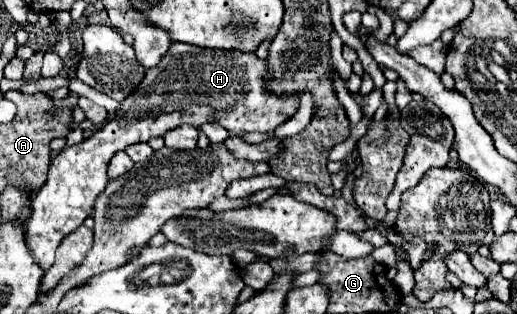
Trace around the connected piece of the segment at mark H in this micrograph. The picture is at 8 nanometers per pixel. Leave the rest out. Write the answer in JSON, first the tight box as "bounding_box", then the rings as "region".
{"bounding_box":[25,43,299,271],"region":[[[173,43],[169,47],[169,53],[165,53],[165,57],[161,59],[161,63],[149,69],[143,83],[121,103],[121,111],[117,113],[113,121],[105,123],[99,131],[95,131],[89,139],[81,141],[79,145],[65,147],[63,151],[53,155],[47,183],[33,197],[31,217],[25,223],[25,241],[37,265],[43,271],[47,271],[55,261],[55,249],[59,247],[63,237],[75,231],[93,213],[93,203],[97,195],[103,193],[105,185],[109,183],[107,163],[117,151],[127,149],[131,143],[149,141],[151,137],[163,137],[167,131],[179,125],[201,127],[203,123],[213,121],[225,127],[231,135],[241,135],[243,131],[273,131],[277,125],[287,121],[295,113],[299,99],[297,97],[281,99],[281,97],[273,97],[265,93],[263,81],[261,81],[263,75],[265,75],[265,61],[257,59],[255,53],[237,53],[237,51],[225,53],[215,49],[201,49],[187,43]]]}

